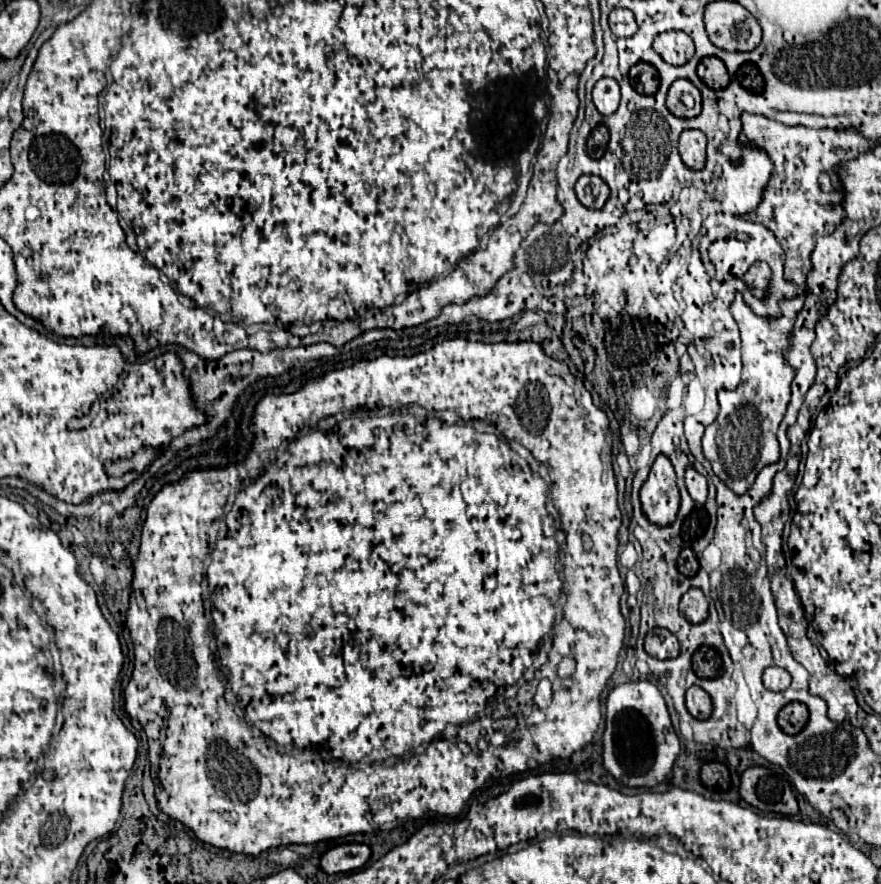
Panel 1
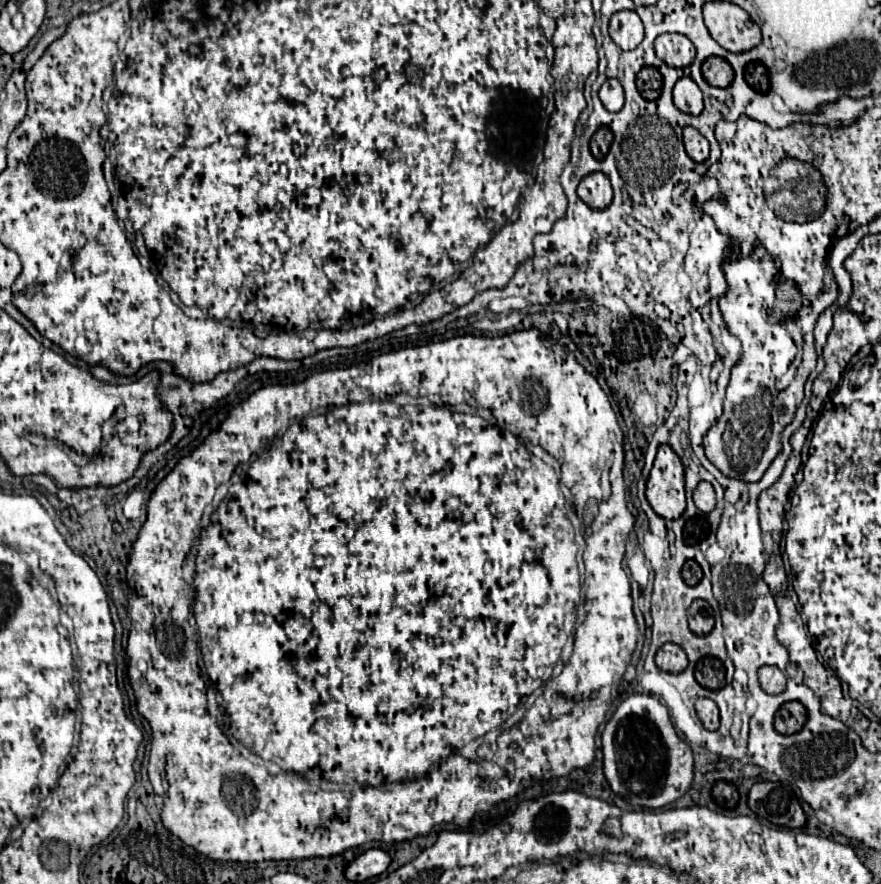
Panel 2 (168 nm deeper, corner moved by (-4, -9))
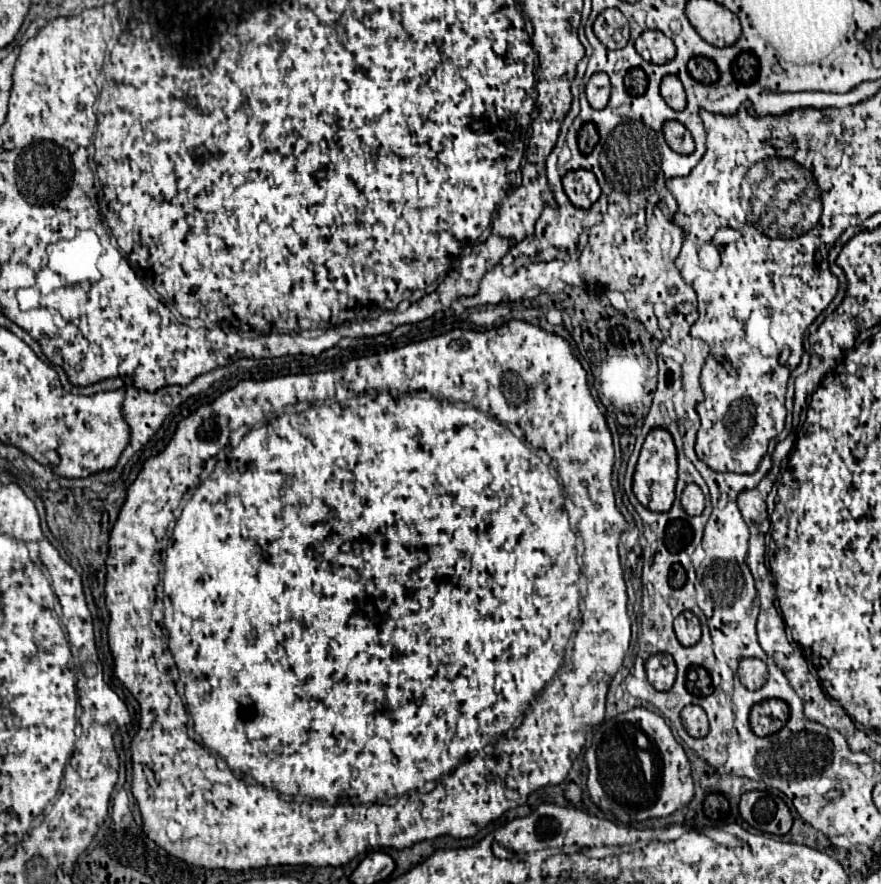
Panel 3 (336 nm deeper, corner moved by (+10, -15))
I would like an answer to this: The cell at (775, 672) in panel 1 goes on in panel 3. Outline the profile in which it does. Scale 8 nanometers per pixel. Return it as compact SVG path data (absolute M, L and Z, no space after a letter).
M754 657L742 659L740 667L738 667L738 677L748 689L758 689L766 683L766 677L768 677L766 663L760 659L754 659Z

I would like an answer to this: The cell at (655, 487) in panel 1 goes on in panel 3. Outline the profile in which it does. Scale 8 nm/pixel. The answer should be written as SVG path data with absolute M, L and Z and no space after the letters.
M656 427L646 435L646 441L642 445L638 463L636 463L636 473L634 473L634 493L638 501L648 507L650 511L670 511L672 501L674 501L674 487L678 481L678 463L676 463L676 445L664 427Z

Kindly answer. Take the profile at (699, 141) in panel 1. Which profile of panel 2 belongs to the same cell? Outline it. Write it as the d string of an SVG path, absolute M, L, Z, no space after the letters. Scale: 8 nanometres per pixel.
M684 127L684 147L688 157L696 163L704 163L710 155L706 137L702 137L694 127Z

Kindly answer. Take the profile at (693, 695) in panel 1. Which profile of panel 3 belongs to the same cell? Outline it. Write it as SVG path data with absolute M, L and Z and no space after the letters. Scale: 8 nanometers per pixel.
M686 705L682 709L682 723L690 737L704 737L708 733L708 719L702 707Z

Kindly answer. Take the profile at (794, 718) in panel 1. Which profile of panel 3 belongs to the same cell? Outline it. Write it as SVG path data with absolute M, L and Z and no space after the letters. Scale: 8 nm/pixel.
M766 699L752 707L750 727L758 737L766 737L780 731L786 725L788 717L788 705L782 699Z

